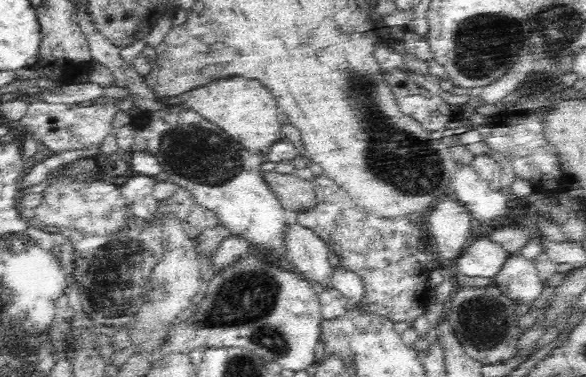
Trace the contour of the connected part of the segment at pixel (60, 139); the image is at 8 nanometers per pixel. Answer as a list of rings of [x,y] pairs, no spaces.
[[[35,101],[29,103],[25,115],[19,120],[19,134],[33,137],[38,143],[45,145],[53,155],[72,149],[85,149],[93,144],[101,145],[109,134],[116,132],[111,123],[117,111],[118,108],[111,103],[88,103],[87,106]]]

